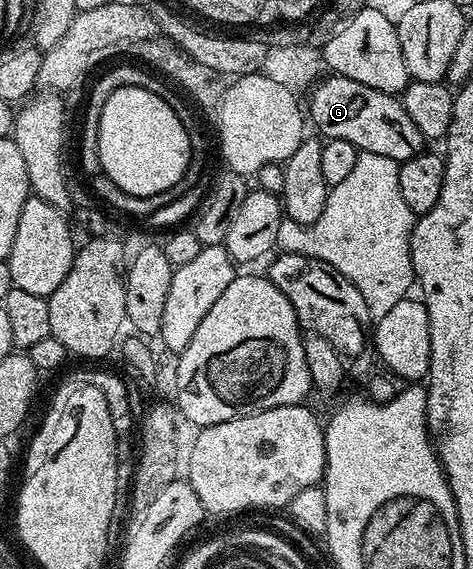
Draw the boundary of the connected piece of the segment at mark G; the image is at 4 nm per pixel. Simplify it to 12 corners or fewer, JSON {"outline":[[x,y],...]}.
{"outline":[[337,74],[313,85],[323,139],[398,163],[426,139],[397,95]]}

